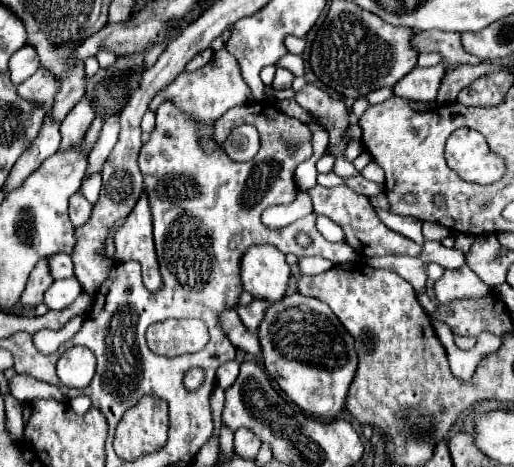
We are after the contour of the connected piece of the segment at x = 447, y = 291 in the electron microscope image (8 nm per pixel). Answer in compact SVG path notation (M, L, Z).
M467 266L457 270L445 270L443 278L435 282L435 296L439 302L451 302L457 298L483 298L489 294L489 286Z

